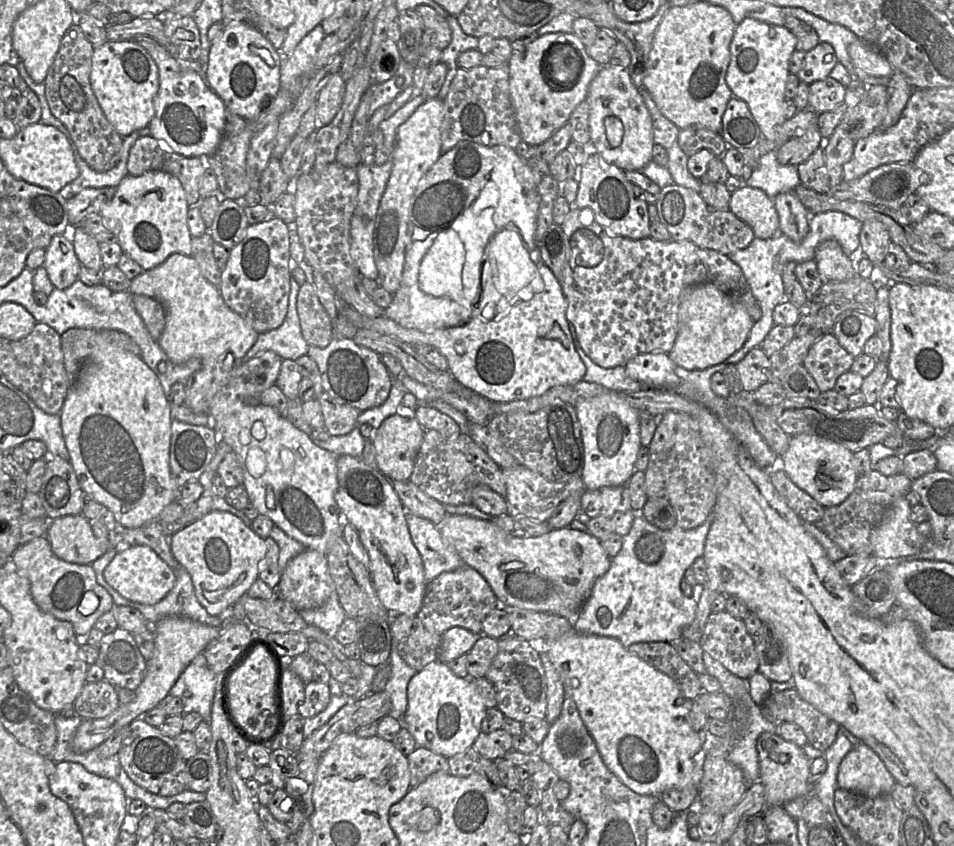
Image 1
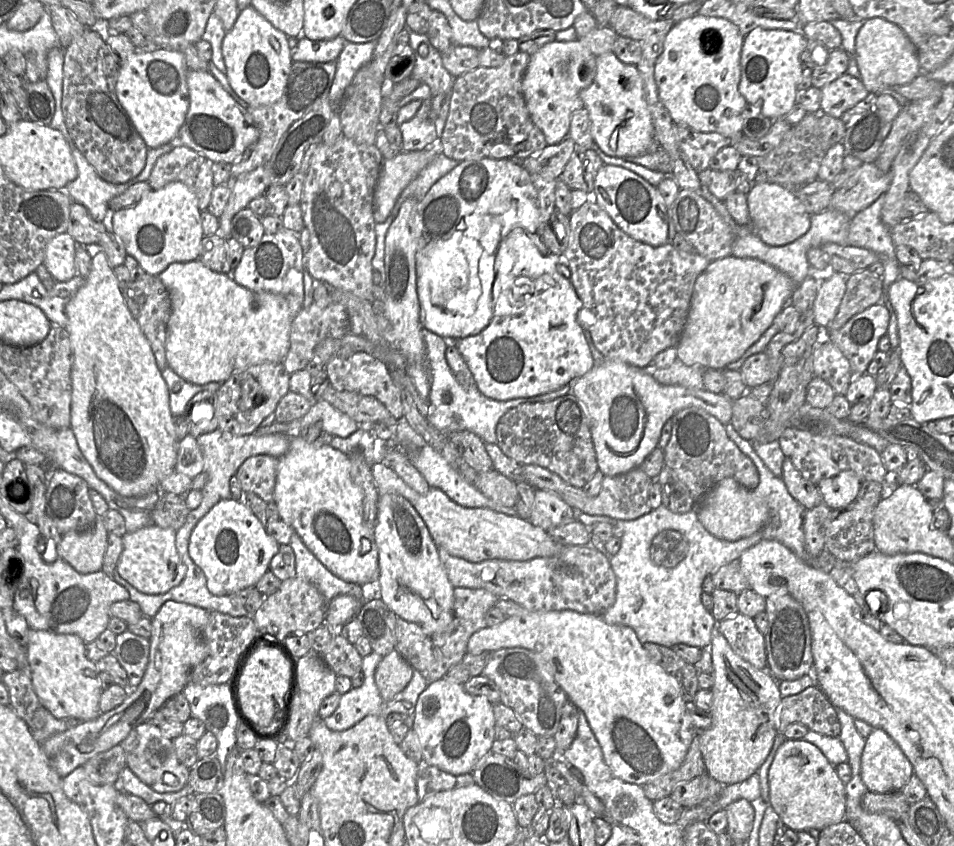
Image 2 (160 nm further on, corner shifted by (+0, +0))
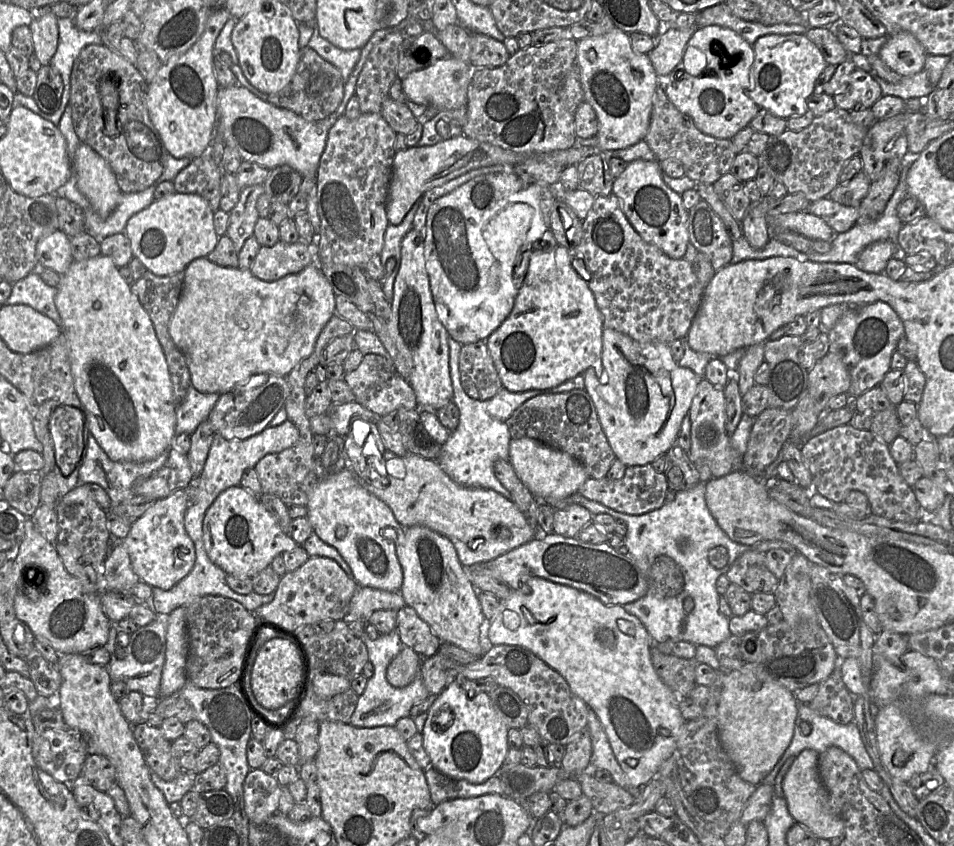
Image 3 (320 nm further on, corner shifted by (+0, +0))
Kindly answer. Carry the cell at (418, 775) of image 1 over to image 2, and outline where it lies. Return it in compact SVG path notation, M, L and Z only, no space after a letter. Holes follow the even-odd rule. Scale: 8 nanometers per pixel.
M421 760L417 764L417 795L420 801L436 792L474 783L471 773L454 775Z

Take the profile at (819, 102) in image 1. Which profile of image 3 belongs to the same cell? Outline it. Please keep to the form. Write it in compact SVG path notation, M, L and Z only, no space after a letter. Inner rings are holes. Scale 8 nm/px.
M855 69L847 83L833 95L836 107L852 111L871 108L883 96L877 81L867 72Z

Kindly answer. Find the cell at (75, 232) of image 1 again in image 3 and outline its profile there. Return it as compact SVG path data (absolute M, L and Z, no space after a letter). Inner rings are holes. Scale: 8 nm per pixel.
M99 254L83 261L73 261L66 273L60 277L55 304L62 319L60 328L68 342L70 371L76 394L87 411L88 429L106 455L116 462L145 462L167 452L175 438L177 407L167 361L149 315L140 304L137 295L131 290L131 286L121 277L113 260L109 256Z

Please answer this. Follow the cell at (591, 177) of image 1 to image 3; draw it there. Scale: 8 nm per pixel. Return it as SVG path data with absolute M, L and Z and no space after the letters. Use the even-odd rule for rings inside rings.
M633 160L615 178L612 193L618 197L622 211L645 242L656 246L672 259L682 259L690 242L687 229L688 211L683 206L681 195L664 182L662 173L659 161Z

